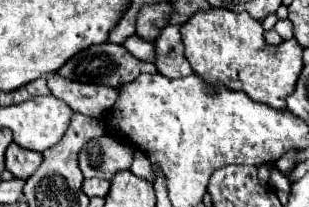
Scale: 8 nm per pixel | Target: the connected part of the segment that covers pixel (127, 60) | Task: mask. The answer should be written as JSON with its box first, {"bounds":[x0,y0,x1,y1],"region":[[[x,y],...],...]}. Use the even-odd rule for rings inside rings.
{"bounds":[58,43,156,89],"region":[[[100,43],[100,45],[92,45],[90,49],[84,49],[82,53],[76,53],[70,61],[66,61],[66,65],[62,65],[62,69],[58,69],[58,75],[80,83],[102,83],[112,89],[118,89],[120,85],[134,81],[140,73],[154,73],[154,71],[156,69],[152,63],[138,61],[122,45]]]}

